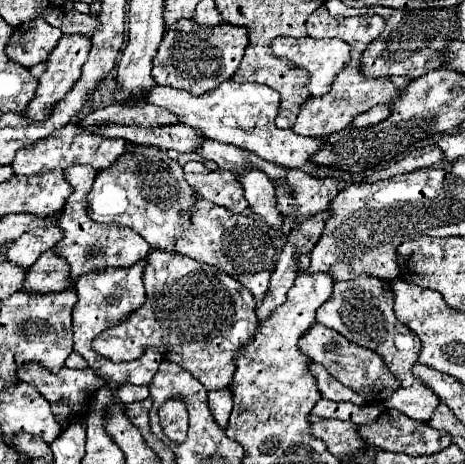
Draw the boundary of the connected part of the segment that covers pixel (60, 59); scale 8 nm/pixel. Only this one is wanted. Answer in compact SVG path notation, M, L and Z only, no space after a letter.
M62 36L60 38L58 46L50 52L50 56L46 60L46 72L38 78L36 94L24 112L30 122L42 122L52 114L54 104L58 104L66 96L66 92L76 84L76 80L80 78L82 66L88 58L88 52L90 52L90 40L86 36Z

